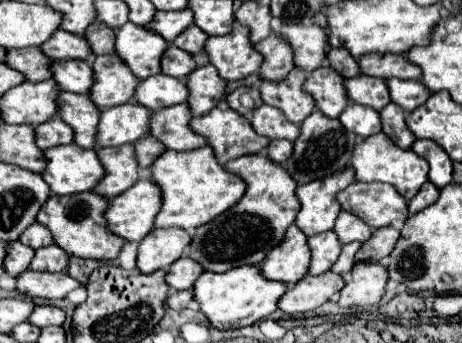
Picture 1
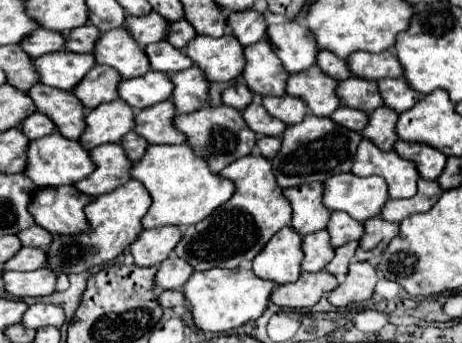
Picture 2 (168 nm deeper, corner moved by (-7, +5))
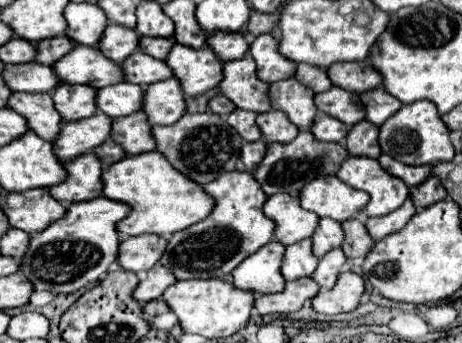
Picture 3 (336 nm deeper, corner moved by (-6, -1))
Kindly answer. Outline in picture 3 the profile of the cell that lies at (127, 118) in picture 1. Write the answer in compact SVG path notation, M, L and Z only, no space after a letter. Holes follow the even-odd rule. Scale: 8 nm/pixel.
M95 114L79 122L67 122L61 126L55 142L51 142L53 152L63 162L73 160L75 156L81 156L93 150L95 146L103 144L109 132L111 132L111 118L103 114Z

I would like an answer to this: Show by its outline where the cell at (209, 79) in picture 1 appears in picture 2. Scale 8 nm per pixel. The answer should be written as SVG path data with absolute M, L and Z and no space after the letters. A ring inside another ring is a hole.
M198 66L176 72L172 82L176 86L172 92L172 100L174 100L178 114L196 112L208 102L210 80L206 78L206 74Z

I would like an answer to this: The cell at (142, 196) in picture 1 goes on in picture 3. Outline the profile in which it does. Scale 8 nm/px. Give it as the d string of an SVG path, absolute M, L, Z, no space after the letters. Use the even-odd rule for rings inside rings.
M105 196L71 204L63 218L51 222L43 232L31 234L19 272L33 284L35 292L49 290L57 294L71 294L91 282L97 282L117 258L119 236L115 232L115 224L121 216L127 216L129 210L131 208L127 208L127 204L107 200Z

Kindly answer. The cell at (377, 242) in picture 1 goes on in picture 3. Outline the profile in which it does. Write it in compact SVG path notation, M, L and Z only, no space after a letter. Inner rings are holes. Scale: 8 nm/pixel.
M351 218L351 220L343 222L341 228L343 228L343 234L345 234L345 240L341 244L345 256L347 258L365 256L365 252L373 246L373 240L367 234L367 228L361 222L361 218Z

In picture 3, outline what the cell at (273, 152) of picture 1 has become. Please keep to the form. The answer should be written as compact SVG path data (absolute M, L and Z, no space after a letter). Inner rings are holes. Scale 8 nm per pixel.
M261 140L243 144L243 148L241 148L241 160L243 160L247 172L253 172L257 168L257 164L265 156L265 152L267 152L267 146Z

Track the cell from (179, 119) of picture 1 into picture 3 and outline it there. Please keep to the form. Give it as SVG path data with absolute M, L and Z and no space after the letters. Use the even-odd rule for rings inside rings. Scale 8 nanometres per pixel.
M143 112L115 118L111 122L111 140L115 140L127 154L155 150L155 140L151 140L151 126L147 124L147 116L143 116Z

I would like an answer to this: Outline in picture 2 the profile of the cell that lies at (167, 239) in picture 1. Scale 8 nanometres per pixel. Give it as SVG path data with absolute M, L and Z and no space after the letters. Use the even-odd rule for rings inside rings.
M160 226L144 230L132 244L132 256L136 266L158 266L172 254L180 238L182 230L178 226Z

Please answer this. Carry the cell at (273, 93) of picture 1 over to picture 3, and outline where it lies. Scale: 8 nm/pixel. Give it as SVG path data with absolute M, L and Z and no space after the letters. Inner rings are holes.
M265 112L257 116L257 124L261 130L261 140L265 140L265 144L289 144L291 140L295 140L295 136L299 134L299 130L287 120L287 116L283 116L283 112Z

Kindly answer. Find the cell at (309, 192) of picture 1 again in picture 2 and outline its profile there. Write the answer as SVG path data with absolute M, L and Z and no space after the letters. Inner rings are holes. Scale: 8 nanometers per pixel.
M312 182L312 184L302 184L296 188L284 190L284 196L292 204L292 228L306 236L318 230L324 230L328 220L330 220L330 210L322 202L324 194L324 184L322 182Z

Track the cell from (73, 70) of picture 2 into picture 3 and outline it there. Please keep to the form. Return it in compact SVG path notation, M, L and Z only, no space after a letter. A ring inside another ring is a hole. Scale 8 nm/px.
M35 62L5 66L3 80L13 92L51 92L57 86L51 66Z

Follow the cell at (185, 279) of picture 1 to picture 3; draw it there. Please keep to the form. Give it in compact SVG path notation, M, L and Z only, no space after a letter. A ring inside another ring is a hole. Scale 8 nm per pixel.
M155 264L155 268L151 268L147 272L147 276L133 290L133 298L139 304L145 304L149 300L157 300L175 282L177 282L175 276L171 276L171 272L167 272L167 268L163 268L161 264Z

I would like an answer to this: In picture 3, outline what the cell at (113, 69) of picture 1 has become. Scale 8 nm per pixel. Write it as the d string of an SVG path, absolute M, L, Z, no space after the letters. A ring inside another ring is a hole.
M63 84L53 94L55 110L59 112L63 122L75 122L93 116L95 114L93 100L95 100L95 88L83 84L79 86Z

